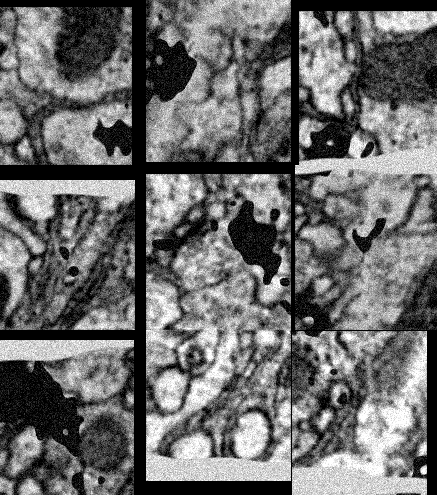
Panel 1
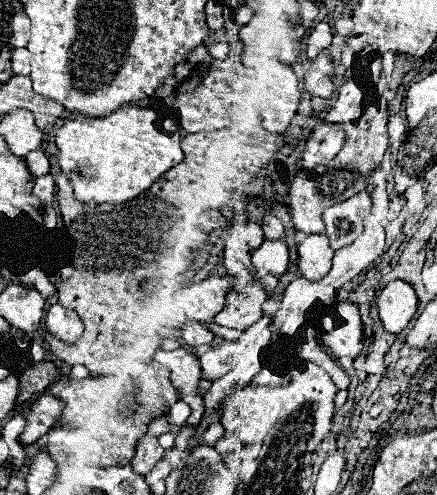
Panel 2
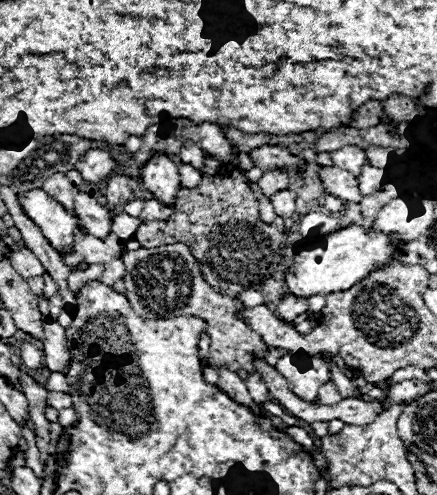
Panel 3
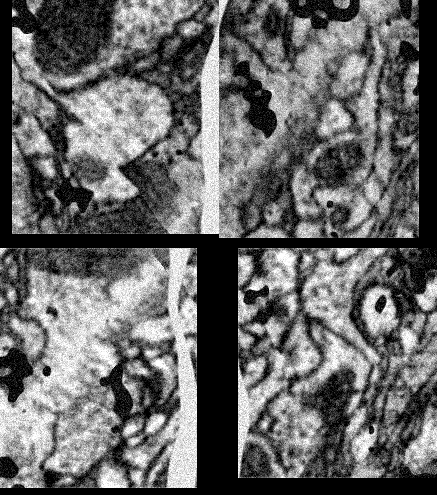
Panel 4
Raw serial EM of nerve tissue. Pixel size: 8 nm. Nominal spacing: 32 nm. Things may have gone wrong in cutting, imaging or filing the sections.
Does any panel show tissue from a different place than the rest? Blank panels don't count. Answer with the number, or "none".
3

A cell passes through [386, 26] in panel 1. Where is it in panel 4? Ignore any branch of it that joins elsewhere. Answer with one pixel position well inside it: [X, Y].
[102, 128]

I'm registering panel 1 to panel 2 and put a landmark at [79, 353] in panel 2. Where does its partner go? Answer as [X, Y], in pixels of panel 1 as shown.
[68, 381]

